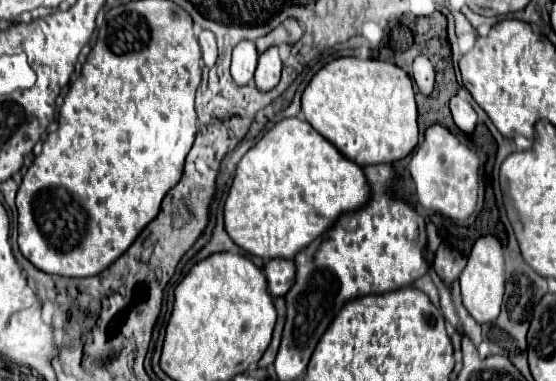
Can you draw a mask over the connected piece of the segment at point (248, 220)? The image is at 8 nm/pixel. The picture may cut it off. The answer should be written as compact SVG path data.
M287 117L273 125L237 163L233 183L223 209L225 231L249 255L261 259L293 259L297 251L307 247L319 237L337 217L345 211L359 209L369 199L369 187L363 177L363 169L343 157L333 145L327 143L307 121L299 117Z

